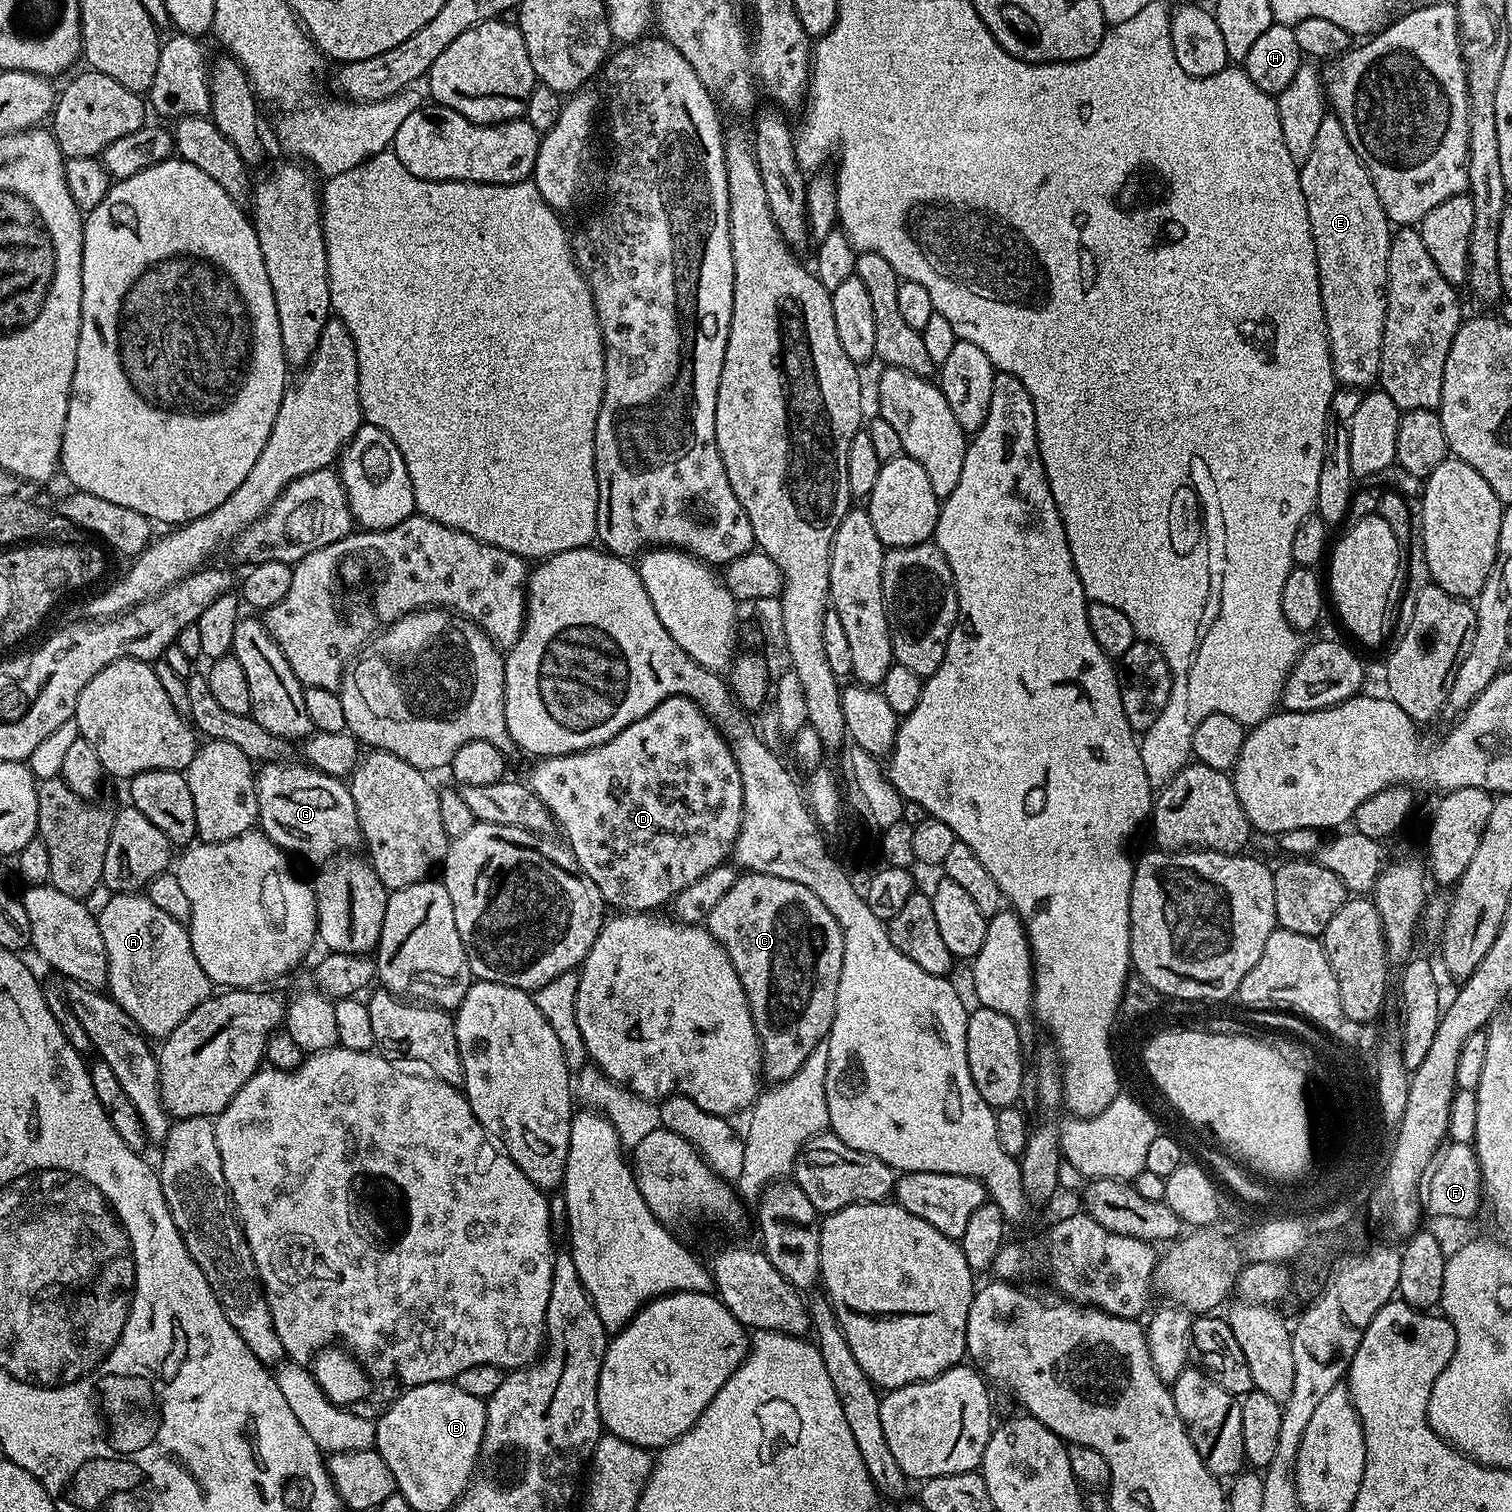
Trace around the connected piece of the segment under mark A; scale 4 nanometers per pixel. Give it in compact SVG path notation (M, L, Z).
M117 892L107 897L104 909L98 912L102 942L106 942L108 955L107 991L113 1000L130 1014L133 1022L140 1027L145 1037L160 1036L166 1038L202 1001L213 995L214 985L209 980L206 970L198 966L198 958L194 958L192 940L188 936L185 925L180 924L170 914L158 910L147 895L130 892Z

